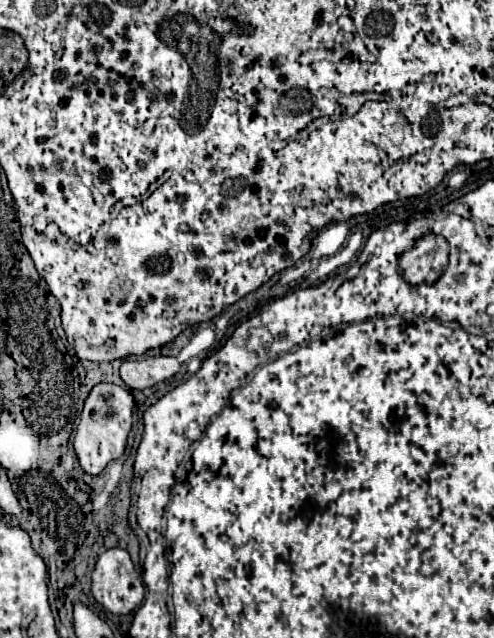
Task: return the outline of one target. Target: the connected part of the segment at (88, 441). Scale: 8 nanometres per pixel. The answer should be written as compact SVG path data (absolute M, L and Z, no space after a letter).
M99 383L91 389L91 393L85 401L83 413L81 413L81 423L77 427L77 435L73 439L77 459L79 459L85 473L99 475L107 467L107 463L119 459L125 453L127 435L133 425L134 407L135 400L132 392L125 387Z

